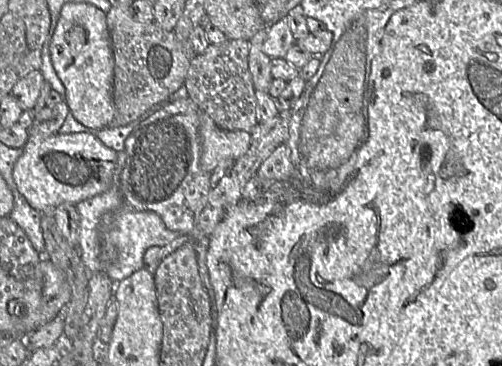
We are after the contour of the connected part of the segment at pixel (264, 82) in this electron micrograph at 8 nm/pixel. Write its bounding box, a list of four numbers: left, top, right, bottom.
[248,27,273,93]

